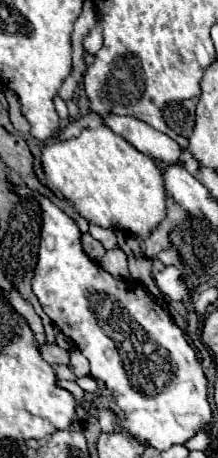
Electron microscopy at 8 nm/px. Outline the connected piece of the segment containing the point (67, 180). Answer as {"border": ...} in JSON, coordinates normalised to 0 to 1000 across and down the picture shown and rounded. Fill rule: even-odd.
{"border":[[[486,271],[450,279],[394,279],[358,301],[211,319],[193,332],[193,367],[211,393],[257,406],[294,432],[339,441],[358,467],[468,498],[550,498],[633,520],[670,520],[761,472],[761,410],[743,371],[697,345],[633,332],[587,306],[523,293]]]}

